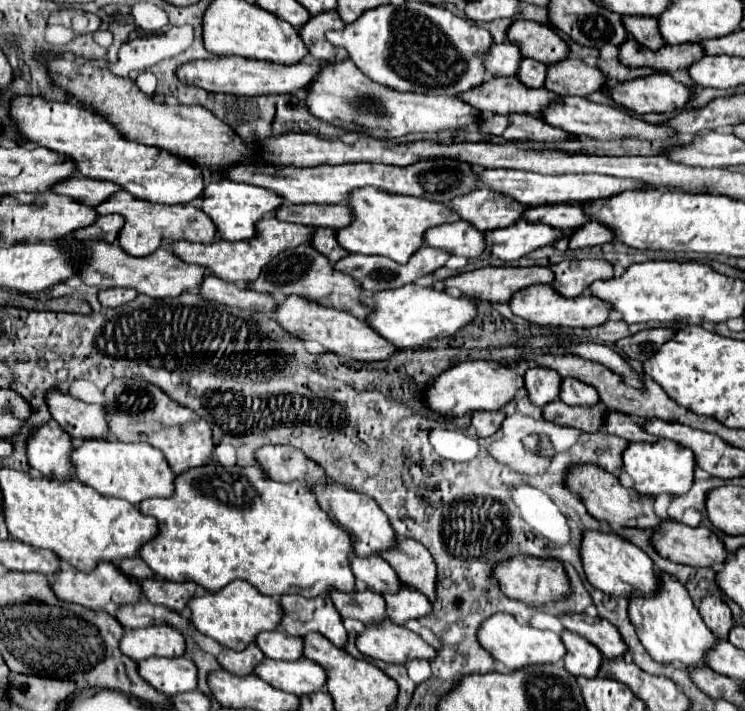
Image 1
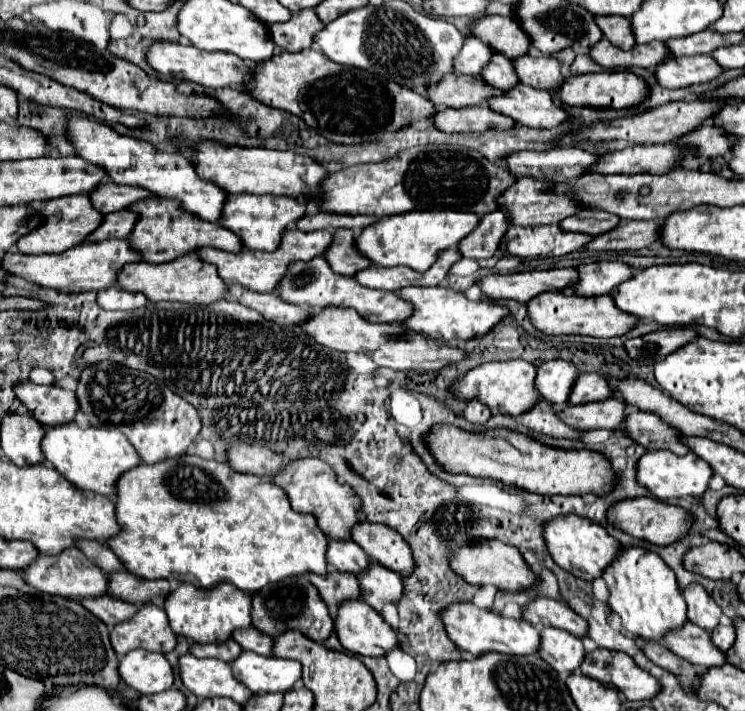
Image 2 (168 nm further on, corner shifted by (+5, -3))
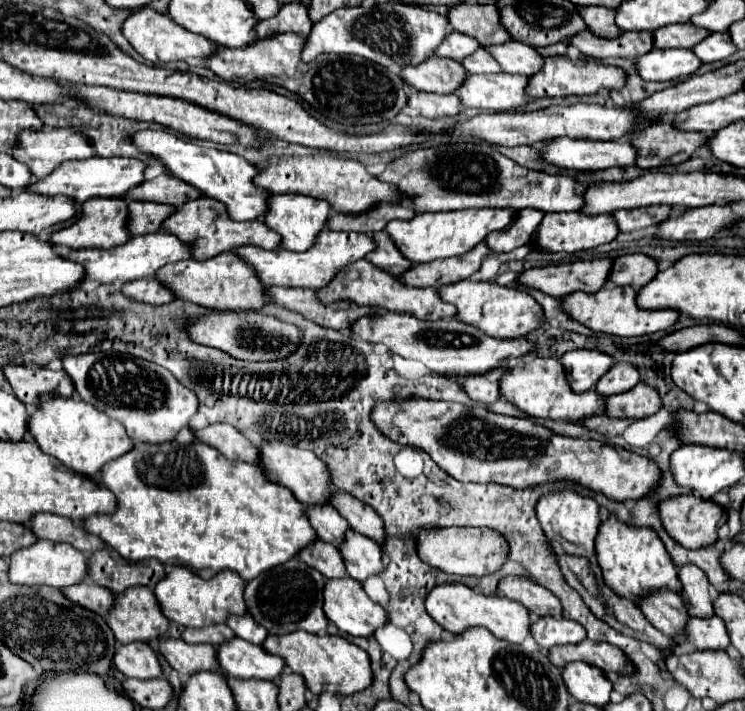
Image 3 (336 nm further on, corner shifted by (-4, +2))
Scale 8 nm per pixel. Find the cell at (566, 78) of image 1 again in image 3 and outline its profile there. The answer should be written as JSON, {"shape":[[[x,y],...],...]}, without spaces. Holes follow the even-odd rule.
{"shape":[[[510,39],[504,45],[490,45],[484,49],[498,61],[504,73],[520,73],[530,77],[542,69],[542,57],[530,45]]]}

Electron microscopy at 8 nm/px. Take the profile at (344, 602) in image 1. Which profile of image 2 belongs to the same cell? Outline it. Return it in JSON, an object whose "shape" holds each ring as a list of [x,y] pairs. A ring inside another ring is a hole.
{"shape":[[[331,572],[327,578],[309,576],[309,582],[319,590],[321,598],[329,608],[337,608],[349,600],[361,598],[357,576],[345,576],[343,572]]]}

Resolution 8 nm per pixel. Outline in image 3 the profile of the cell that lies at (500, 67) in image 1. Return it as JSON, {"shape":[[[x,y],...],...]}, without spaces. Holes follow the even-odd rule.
{"shape":[[[452,31],[440,43],[440,47],[436,49],[436,55],[448,57],[454,61],[462,61],[466,55],[470,55],[470,51],[476,51],[476,49],[480,49],[480,43],[476,39],[470,39],[470,35],[462,35],[462,33]]]}

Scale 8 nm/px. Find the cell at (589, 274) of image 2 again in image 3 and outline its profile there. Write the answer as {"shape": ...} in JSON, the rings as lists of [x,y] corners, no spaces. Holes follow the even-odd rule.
{"shape":[[[642,253],[636,255],[622,255],[616,259],[612,273],[610,273],[610,281],[616,285],[630,285],[634,289],[644,287],[646,283],[650,283],[650,279],[654,279],[658,273],[658,263]]]}

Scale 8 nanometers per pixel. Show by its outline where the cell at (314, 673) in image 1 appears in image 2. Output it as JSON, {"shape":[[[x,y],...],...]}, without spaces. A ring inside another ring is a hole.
{"shape":[[[243,652],[233,662],[233,676],[243,682],[255,694],[289,692],[301,682],[301,664],[295,660],[283,660],[275,656],[257,656],[255,652]]]}

